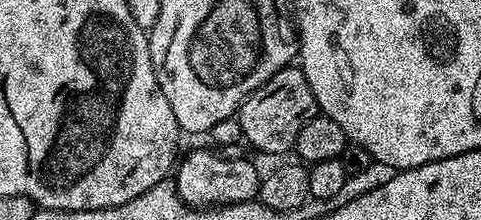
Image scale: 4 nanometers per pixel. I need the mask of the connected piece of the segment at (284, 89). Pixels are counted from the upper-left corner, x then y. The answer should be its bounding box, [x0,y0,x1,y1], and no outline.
[236,66,316,156]

